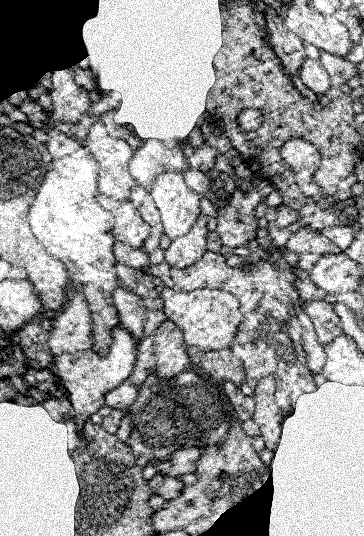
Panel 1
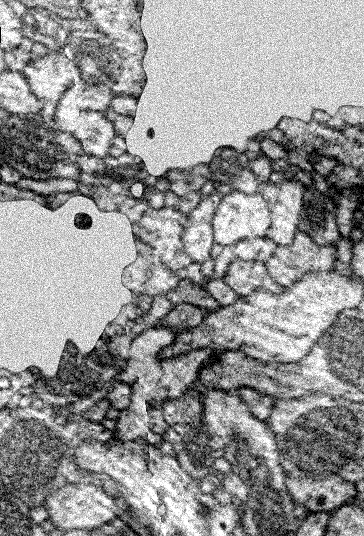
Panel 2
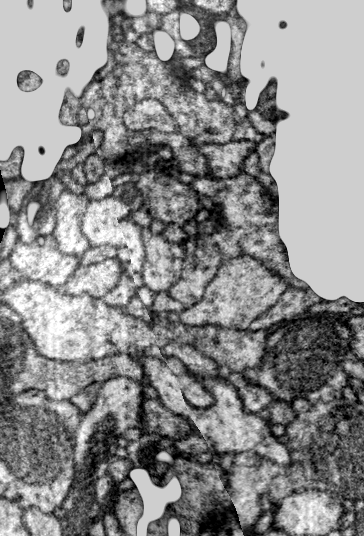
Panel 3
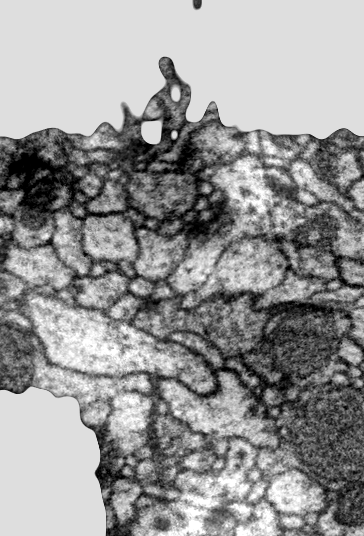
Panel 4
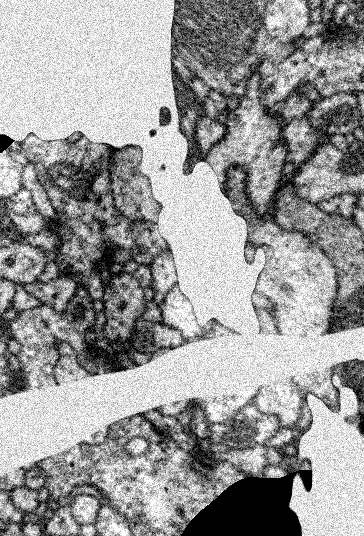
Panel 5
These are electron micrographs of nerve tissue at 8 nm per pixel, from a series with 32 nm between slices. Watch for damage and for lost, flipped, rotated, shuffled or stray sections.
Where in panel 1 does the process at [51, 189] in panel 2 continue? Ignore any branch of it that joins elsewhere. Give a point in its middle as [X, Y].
[346, 318]

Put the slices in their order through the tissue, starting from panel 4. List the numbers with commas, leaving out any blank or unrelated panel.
4, 3, 5, 1, 2

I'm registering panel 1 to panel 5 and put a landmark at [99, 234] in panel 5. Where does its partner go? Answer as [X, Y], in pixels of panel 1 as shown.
[257, 281]

